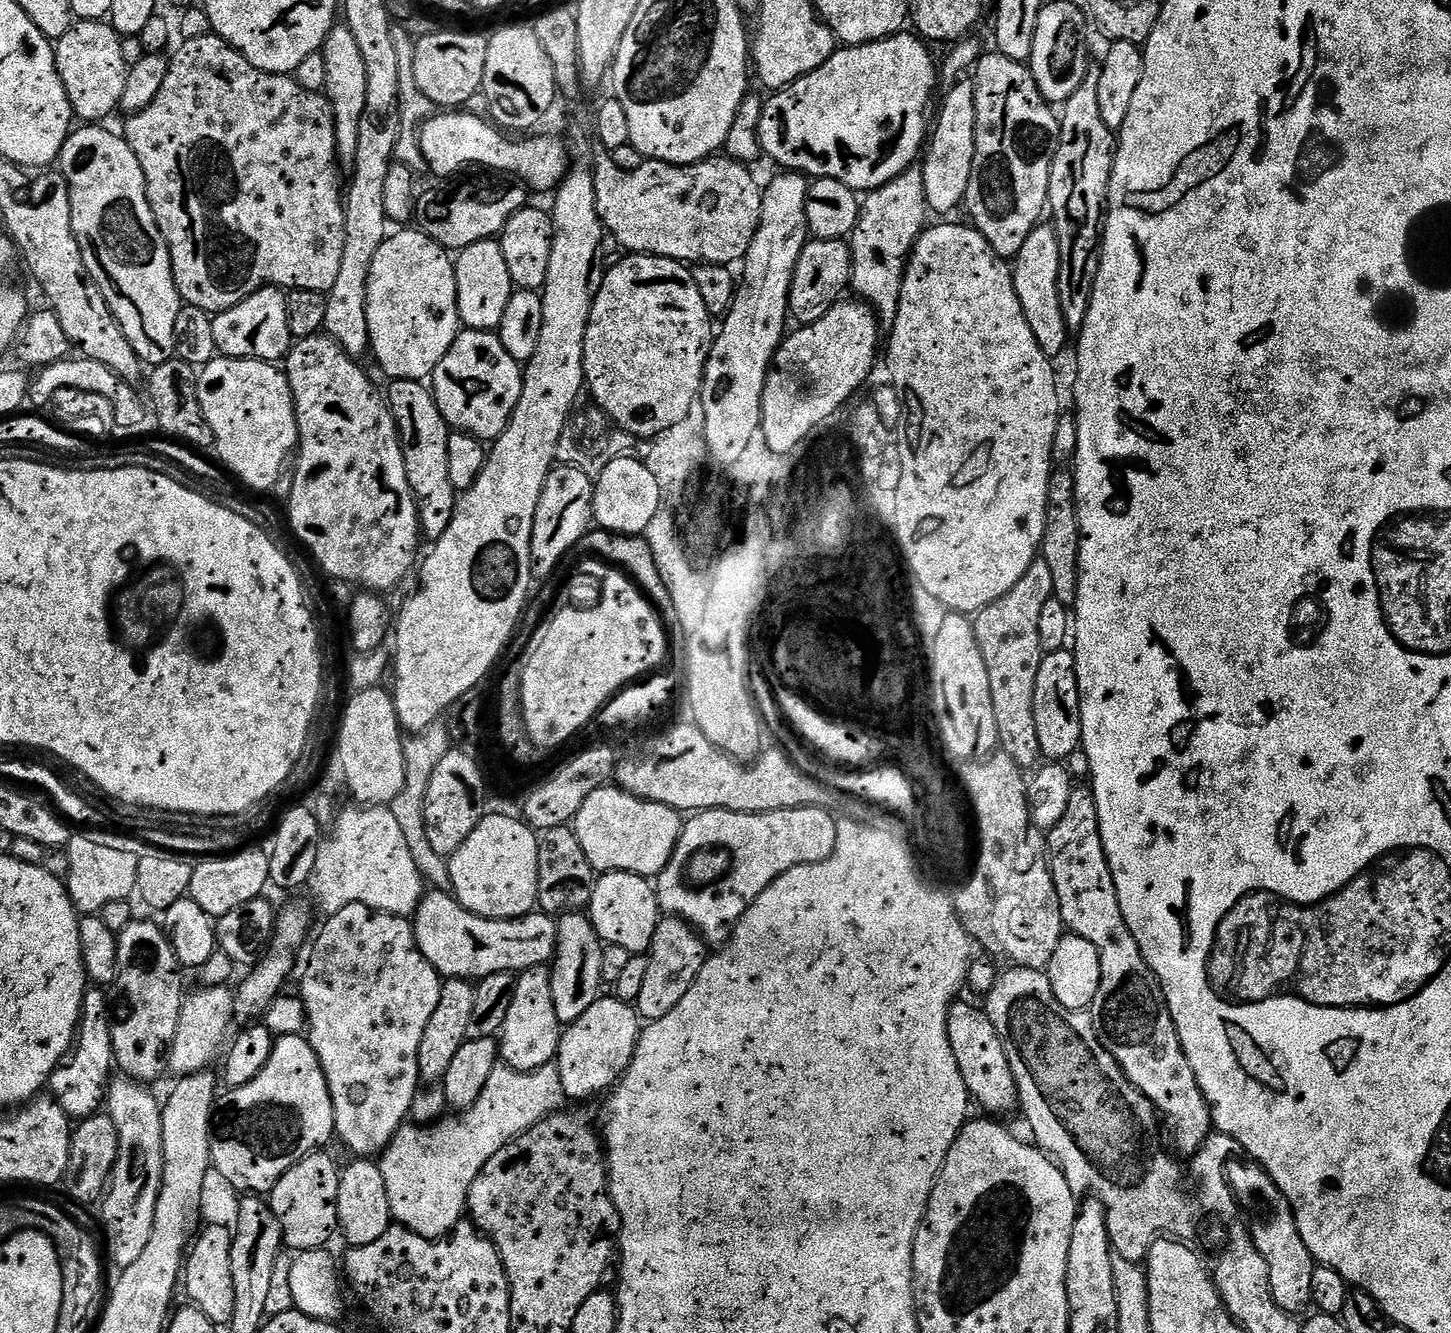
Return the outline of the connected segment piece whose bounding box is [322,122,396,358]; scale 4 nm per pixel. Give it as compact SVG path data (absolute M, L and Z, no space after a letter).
M368 123L361 125L358 154L356 155L356 163L352 168L352 174L355 176L352 180L350 192L348 194L347 191L346 194L346 234L349 245L345 247L341 266L336 266L336 262L334 262L334 268L326 280L330 287L328 292L330 296L326 310L323 309L322 312L323 331L352 358L360 358L358 356L363 353L365 355L369 351L368 327L365 318L365 282L368 275L368 263L372 260L375 248L386 238L386 231L384 232L384 224L386 225L384 214L385 180L392 165L391 158L394 154L393 146L396 141L388 127L382 126L378 131L375 131L373 126Z

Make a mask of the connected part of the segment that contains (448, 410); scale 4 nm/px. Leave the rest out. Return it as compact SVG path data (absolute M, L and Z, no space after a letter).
M460 330L453 335L452 343L444 351L444 357L433 366L430 373L431 380L432 397L436 400L438 410L449 429L466 432L481 442L495 442L506 430L508 419L516 408L518 389L522 384L522 372L517 361L502 354L497 337L491 331Z

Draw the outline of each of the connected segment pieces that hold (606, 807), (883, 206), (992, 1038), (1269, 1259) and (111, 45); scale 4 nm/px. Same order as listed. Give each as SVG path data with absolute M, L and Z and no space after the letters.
M619 786L598 788L585 798L575 814L574 831L593 870L600 874L633 872L635 876L645 878L663 872L672 856L674 840L660 836L658 825L648 824L644 808L645 801L631 796Z
M909 170L895 176L881 188L873 188L863 197L859 210L860 218L850 237L850 288L881 317L884 315L885 318L891 318L895 316L896 304L900 301L900 282L906 267L906 253L926 227L923 173Z
M953 1003L947 1012L948 1041L954 1050L954 1058L958 1062L958 1070L968 1088L969 1097L985 1108L985 1113L1008 1112L1018 1104L1016 1095L1016 1079L1010 1070L1008 1056L1004 1052L1004 1042L987 1011L975 1008L972 1004Z
M1287 1204L1277 1207L1274 1217L1264 1228L1250 1228L1252 1238L1258 1239L1256 1249L1266 1258L1268 1285L1272 1291L1272 1300L1282 1306L1282 1310L1296 1314L1299 1308L1312 1298L1312 1279L1318 1267L1312 1259L1306 1242L1302 1242L1302 1234L1296 1225L1292 1208Z
M81 19L58 37L54 44L56 75L68 95L68 105L84 122L100 122L103 116L117 111L126 66L120 61L117 33L100 20Z

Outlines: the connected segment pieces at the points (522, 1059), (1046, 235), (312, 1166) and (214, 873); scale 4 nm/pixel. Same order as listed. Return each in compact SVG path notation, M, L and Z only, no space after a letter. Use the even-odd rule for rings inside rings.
M547 967L529 968L519 973L512 1001L500 1027L500 1056L505 1065L516 1072L535 1072L549 1067L560 1051L562 1025L556 1016L552 1001L552 977Z
M1040 224L1030 233L1030 236L1013 259L1012 265L1014 266L1010 268L1010 277L1016 295L1021 299L1020 306L1027 324L1043 350L1054 356L1064 344L1064 327L1066 326L1063 321L1060 321L1062 315L1060 301L1056 293L1060 259L1054 254L1044 256L1044 245L1052 244L1054 240L1053 229L1044 226L1044 224ZM1056 319L1058 322L1052 322Z
M324 1150L311 1151L304 1159L298 1161L293 1168L282 1174L281 1178L270 1193L270 1207L276 1215L280 1229L284 1231L284 1244L293 1248L293 1253L314 1252L325 1247L324 1244L331 1238L332 1232L337 1231L336 1199L340 1189L341 1169L327 1156Z
M248 846L245 847L243 850L237 850L231 854L220 854L217 855L215 858L208 858L212 860L204 860L201 862L200 865L193 867L191 869L191 874L192 874L192 880L189 883L189 888L188 892L190 893L190 899L194 903L197 903L198 906L202 908L202 910L207 914L208 917L211 918L219 918L221 916L225 916L226 914L230 914L230 910L238 910L238 906L246 906L246 902L250 902L251 900L259 900L261 897L265 895L264 893L264 887L269 887L270 884L270 877L268 875L268 857L269 853L267 851L264 852L260 848L256 848L257 846Z

